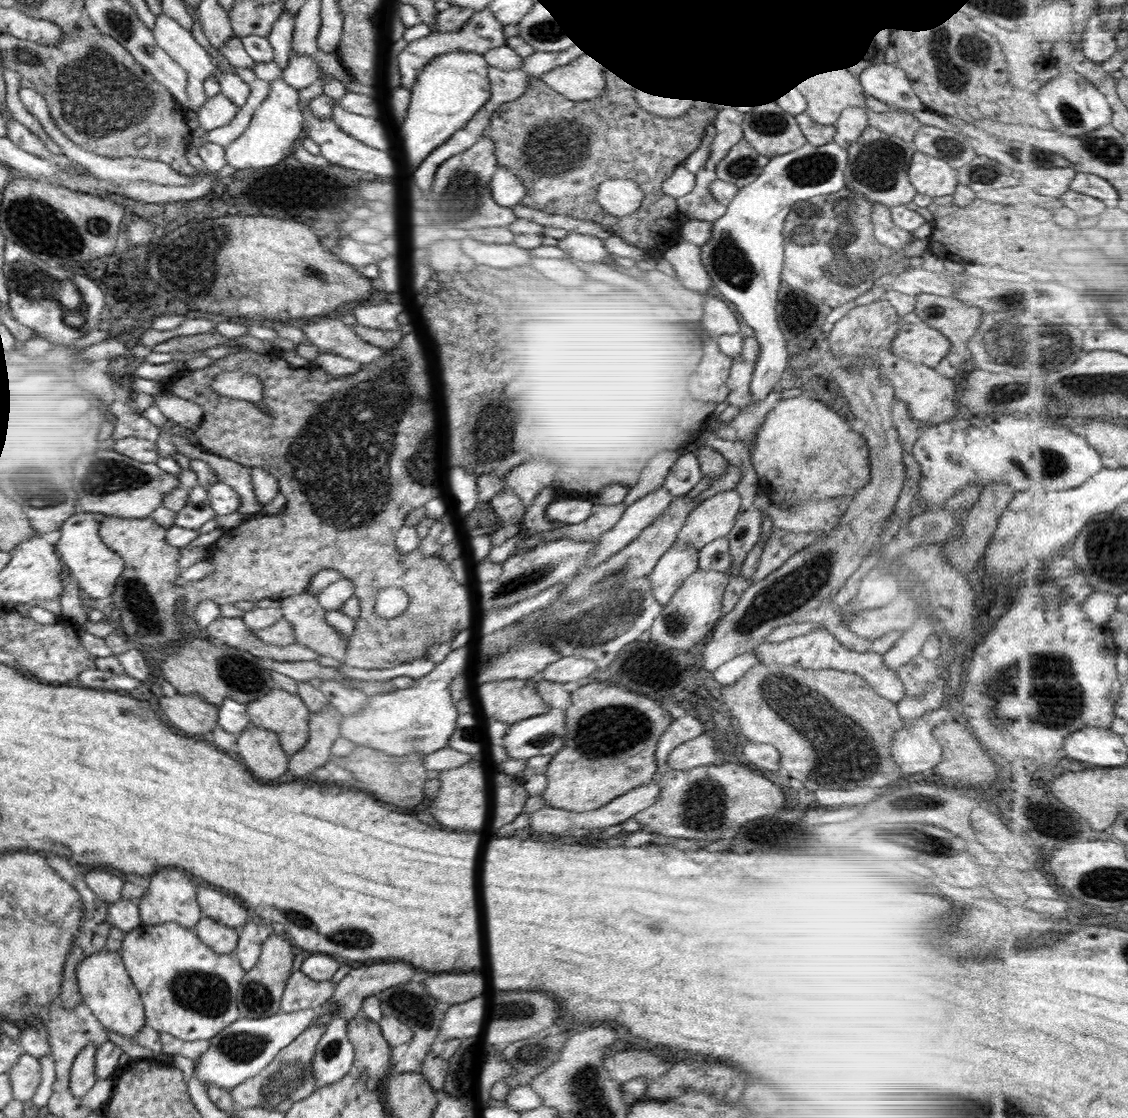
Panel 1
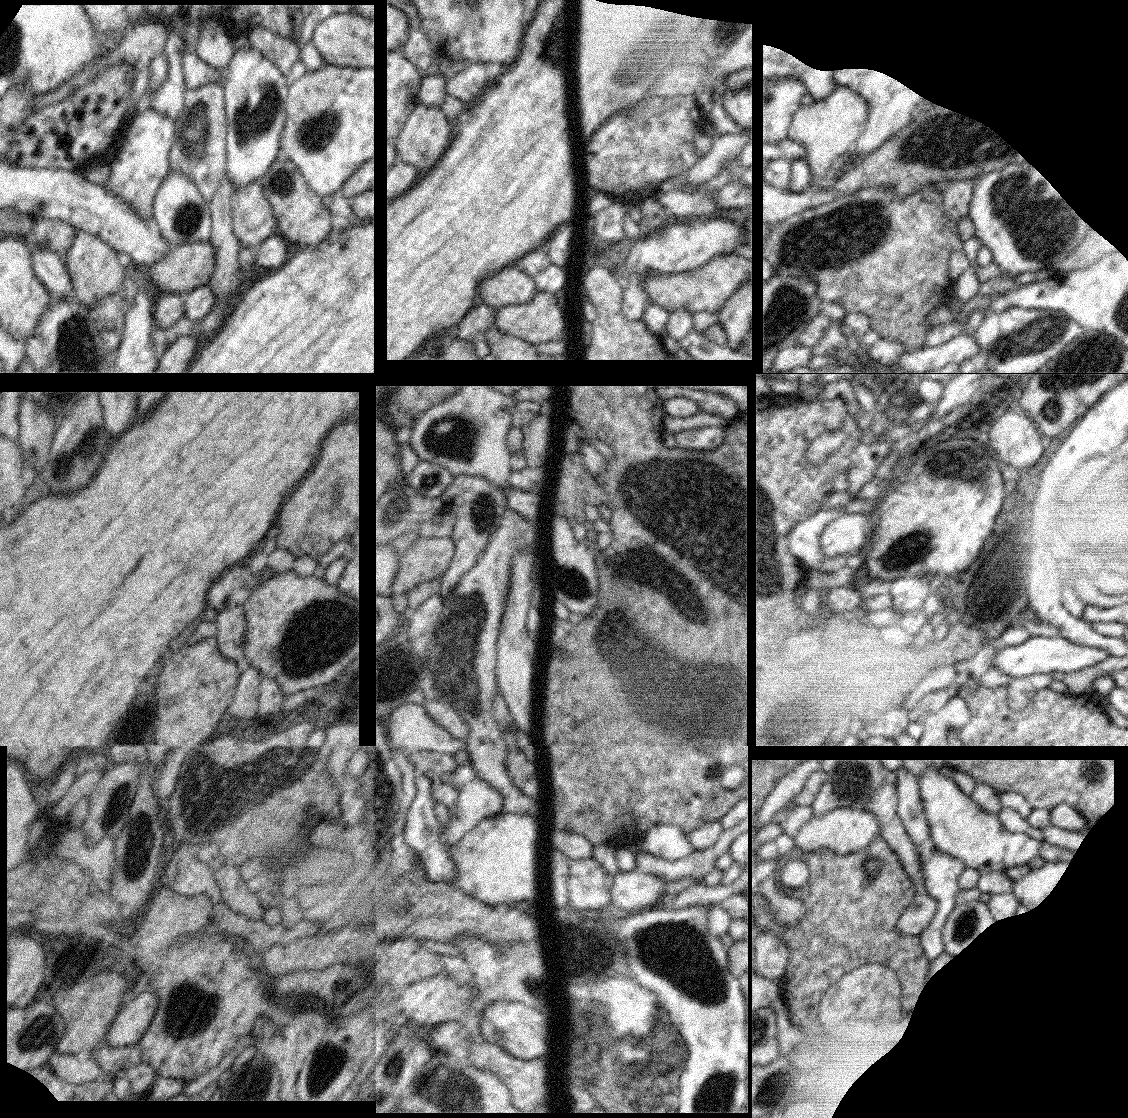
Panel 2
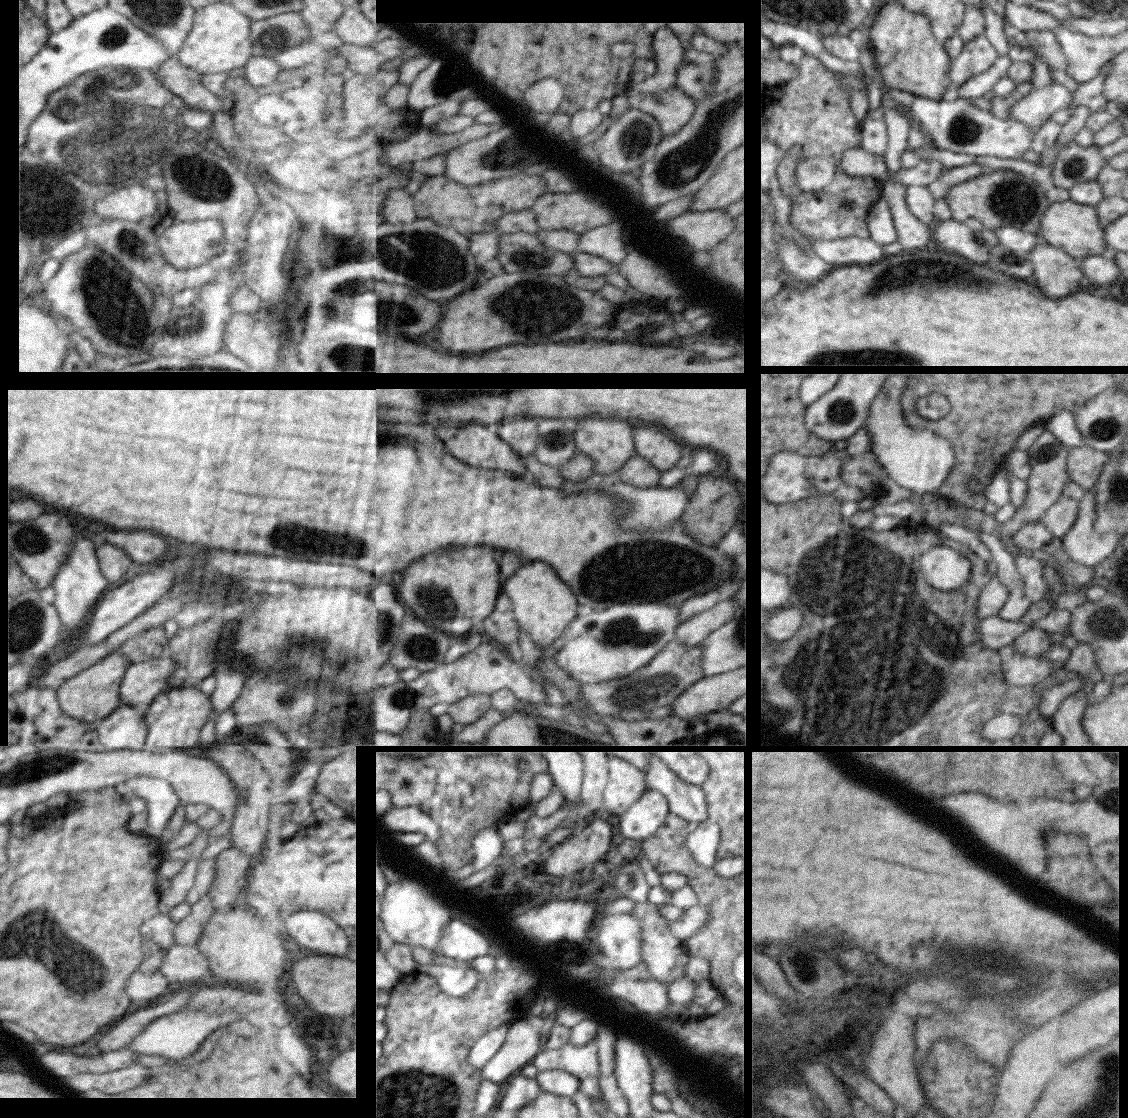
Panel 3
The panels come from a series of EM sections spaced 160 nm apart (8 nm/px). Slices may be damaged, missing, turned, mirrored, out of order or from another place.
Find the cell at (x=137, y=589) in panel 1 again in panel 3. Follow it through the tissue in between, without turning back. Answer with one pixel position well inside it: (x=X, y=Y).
(x=908, y=57)

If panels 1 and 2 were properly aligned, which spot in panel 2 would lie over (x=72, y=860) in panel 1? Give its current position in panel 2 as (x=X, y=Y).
(x=496, y=68)

